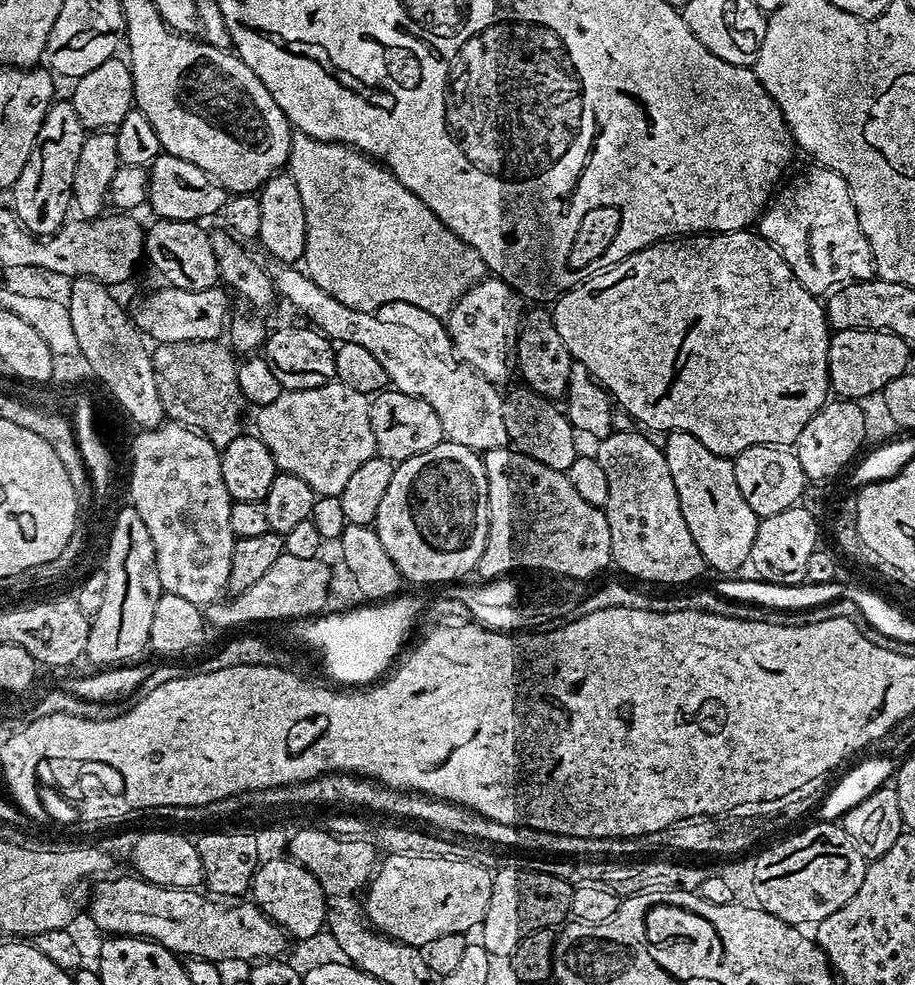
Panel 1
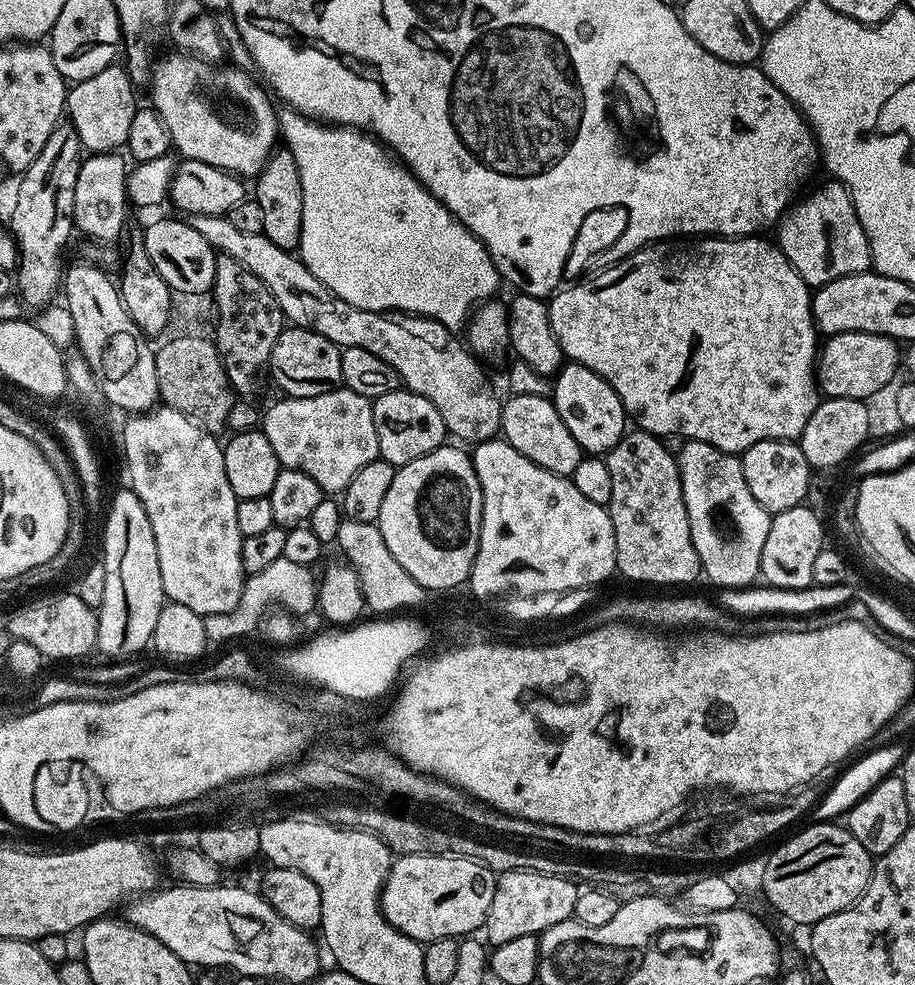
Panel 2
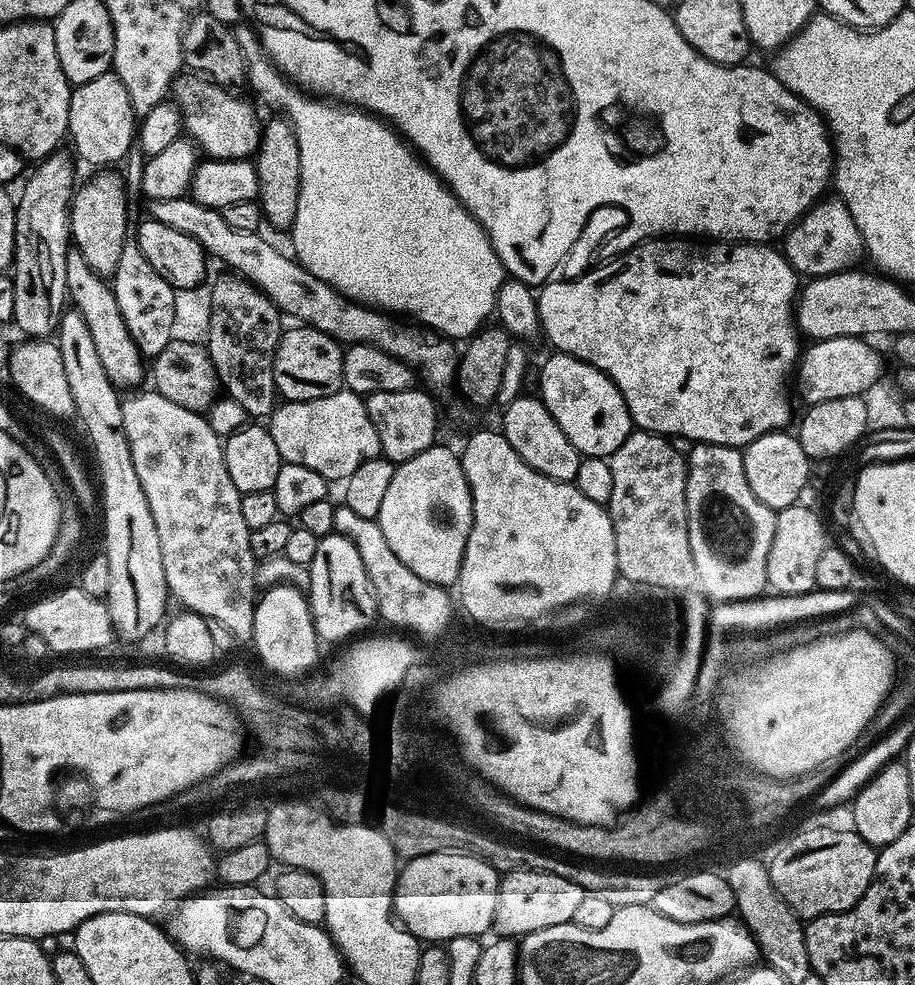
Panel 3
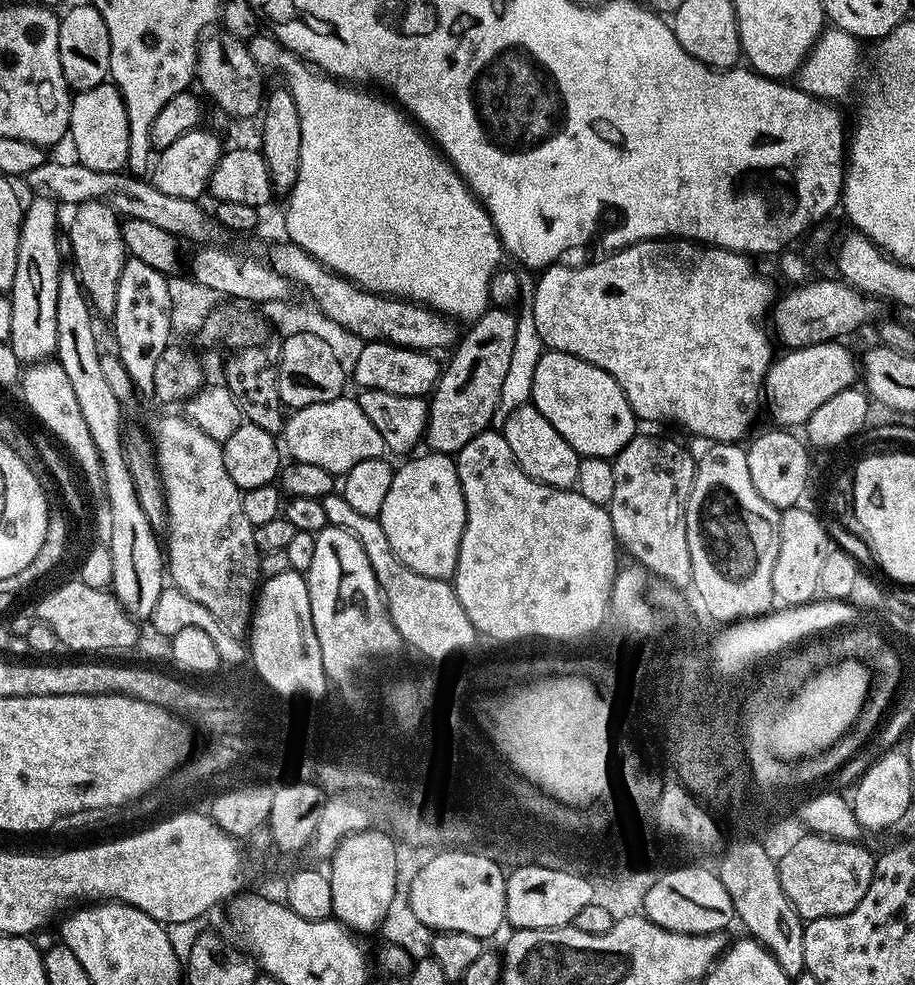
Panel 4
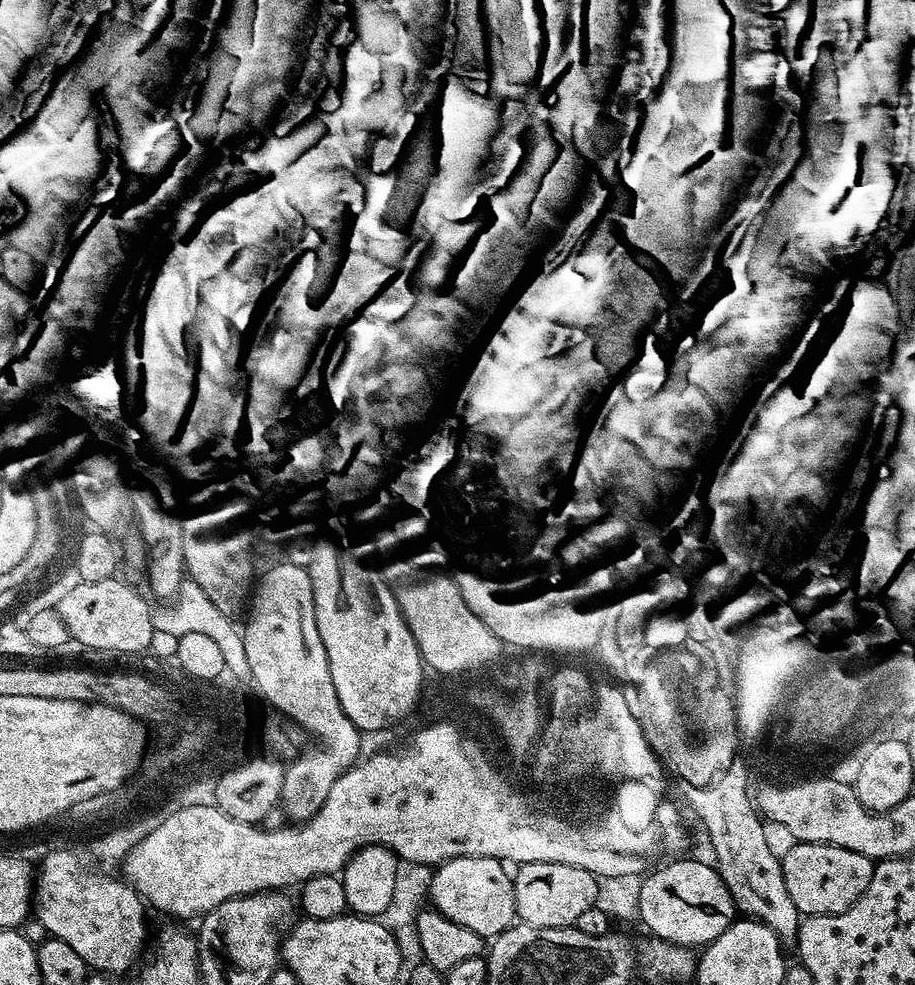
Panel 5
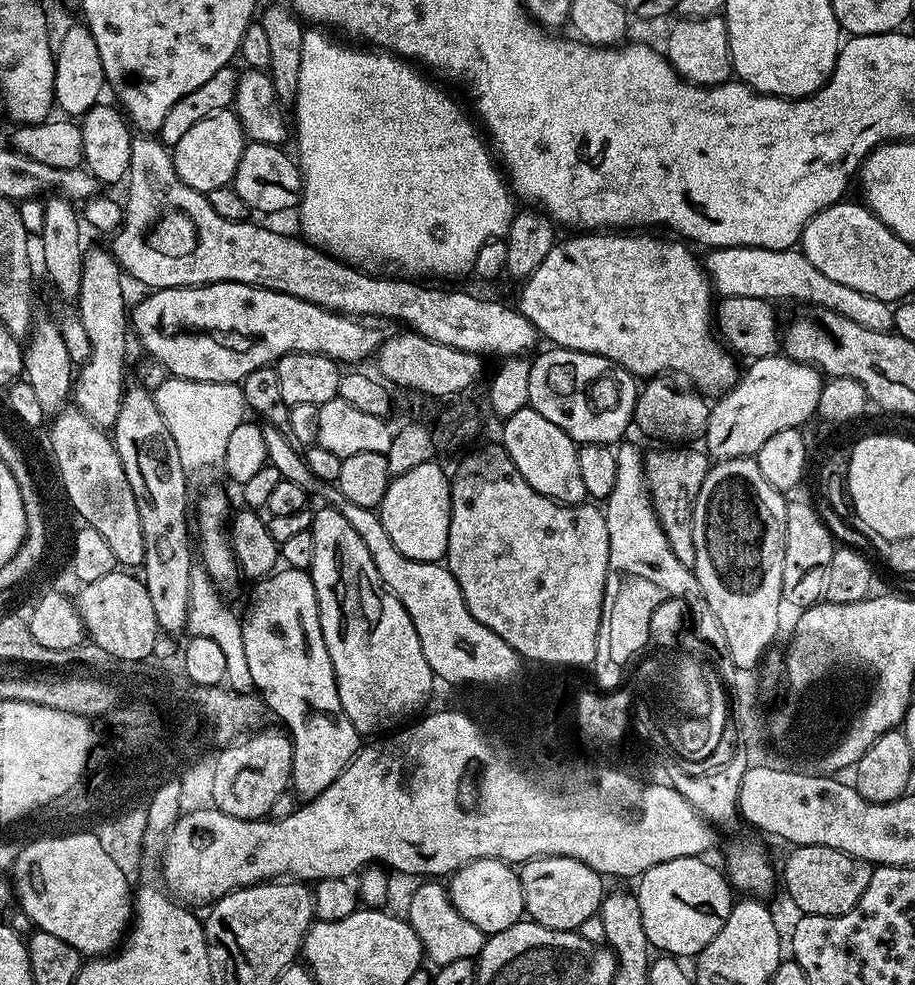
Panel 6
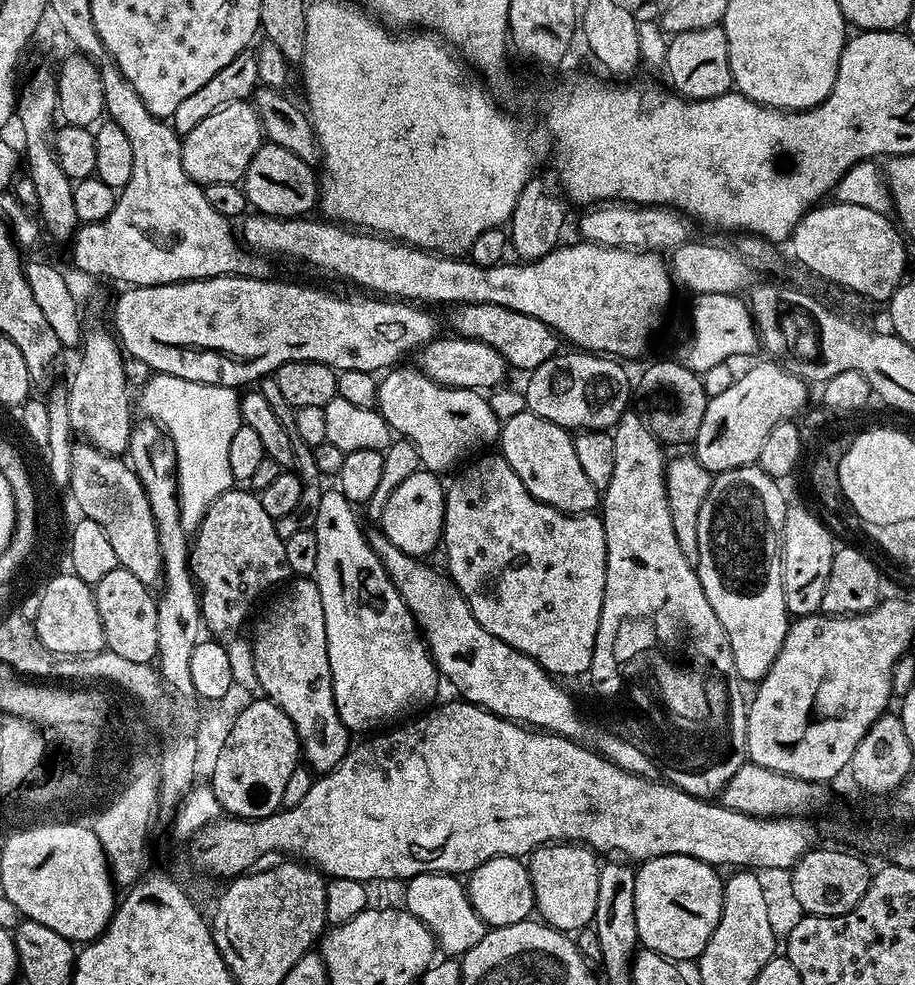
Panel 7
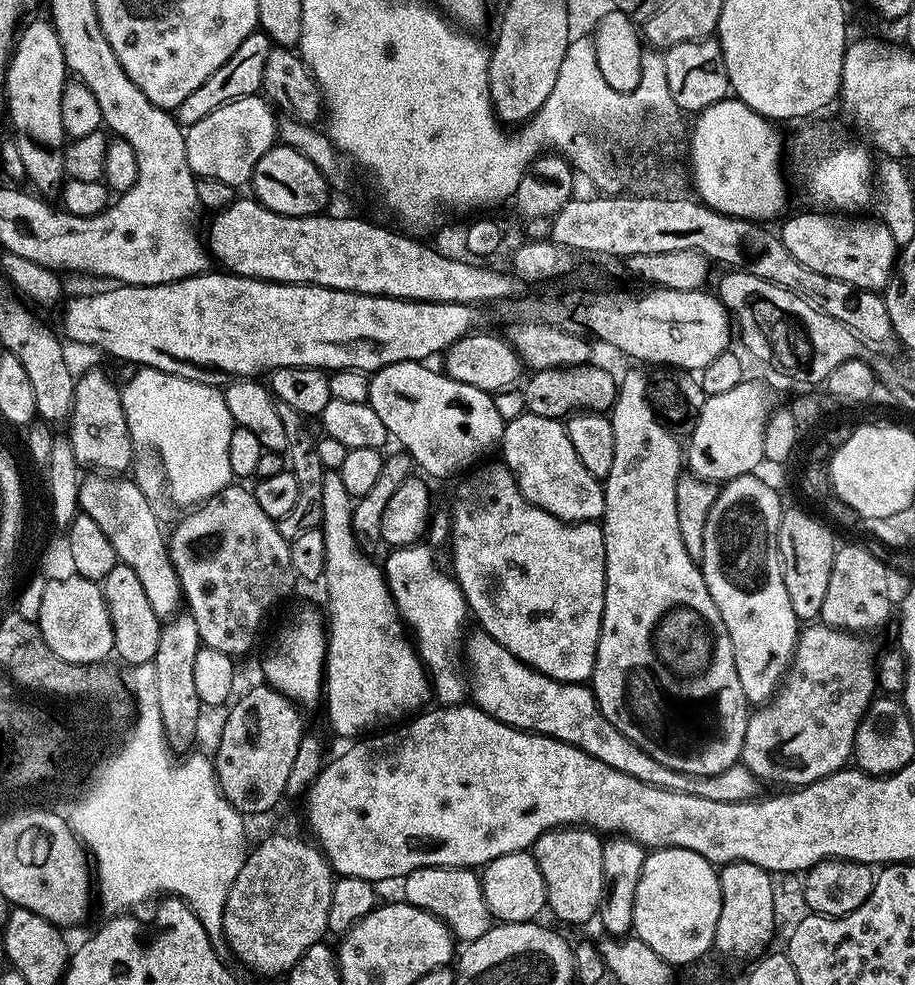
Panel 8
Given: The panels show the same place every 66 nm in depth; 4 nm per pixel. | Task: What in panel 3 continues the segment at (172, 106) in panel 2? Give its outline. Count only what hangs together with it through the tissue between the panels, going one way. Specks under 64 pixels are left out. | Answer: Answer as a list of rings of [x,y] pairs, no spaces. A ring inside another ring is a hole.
[[[199,74],[176,77],[171,99],[180,110],[183,131],[205,157],[213,160],[247,160],[255,157],[256,149],[260,147],[262,120],[256,117],[257,105],[251,99],[243,100],[236,95],[240,94]]]

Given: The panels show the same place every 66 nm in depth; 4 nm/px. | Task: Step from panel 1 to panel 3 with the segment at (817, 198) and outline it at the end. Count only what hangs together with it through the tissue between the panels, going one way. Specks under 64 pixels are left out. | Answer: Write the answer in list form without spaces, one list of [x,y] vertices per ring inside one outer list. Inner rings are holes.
[[[839,198],[821,199],[783,237],[782,251],[788,263],[804,278],[829,276],[835,272],[849,271],[865,255],[864,240],[850,210]]]

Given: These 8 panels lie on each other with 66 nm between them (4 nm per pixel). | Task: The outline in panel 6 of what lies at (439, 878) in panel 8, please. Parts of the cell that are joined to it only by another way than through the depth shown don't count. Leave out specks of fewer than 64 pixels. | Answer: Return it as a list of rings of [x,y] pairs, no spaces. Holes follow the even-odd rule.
[[[420,882],[416,889],[412,892],[412,897],[408,900],[408,912],[406,911],[406,919],[408,921],[408,925],[412,927],[414,930],[414,934],[418,934],[418,938],[422,942],[422,946],[424,947],[424,955],[430,961],[433,960],[433,965],[439,966],[441,964],[445,964],[446,962],[458,962],[461,958],[470,958],[471,960],[475,960],[477,956],[479,956],[480,951],[484,949],[484,941],[486,939],[486,934],[482,930],[478,930],[478,926],[474,926],[474,922],[466,922],[466,918],[462,916],[462,914],[458,914],[458,910],[452,904],[452,899],[448,896],[447,887],[443,883],[440,882]]]

